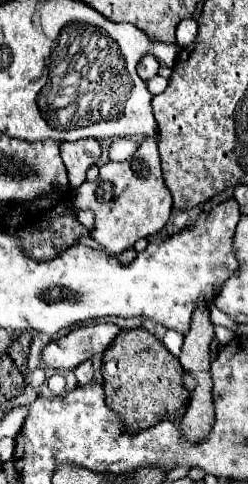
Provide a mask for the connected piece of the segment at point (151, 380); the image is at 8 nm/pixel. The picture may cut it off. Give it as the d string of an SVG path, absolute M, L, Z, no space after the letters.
M144 327L122 331L104 353L104 361L110 359L118 361L118 373L116 387L106 391L106 405L122 417L130 431L152 427L164 419L176 421L184 415L190 401L190 393L182 381L184 369L178 357L166 351L162 341L158 341L152 333L148 333Z

